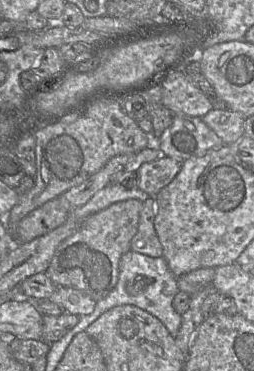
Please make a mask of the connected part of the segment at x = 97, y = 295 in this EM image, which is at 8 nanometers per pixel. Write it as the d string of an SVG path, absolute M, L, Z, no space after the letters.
M128 199L84 219L76 232L57 247L45 272L54 285L79 290L96 303L105 298L118 283L120 259L131 251L142 208L142 201Z

